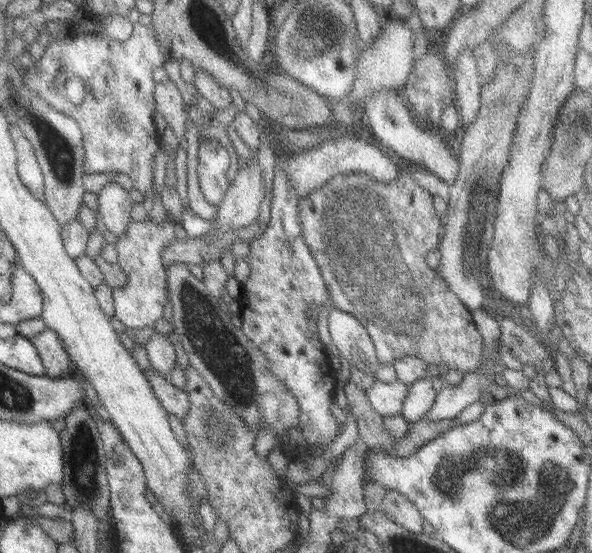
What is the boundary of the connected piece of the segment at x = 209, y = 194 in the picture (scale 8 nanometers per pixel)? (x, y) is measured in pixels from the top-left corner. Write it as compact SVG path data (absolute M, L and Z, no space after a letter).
M217 140L200 142L198 150L197 176L200 190L212 206L218 206L230 182L226 172L230 164L227 148Z

